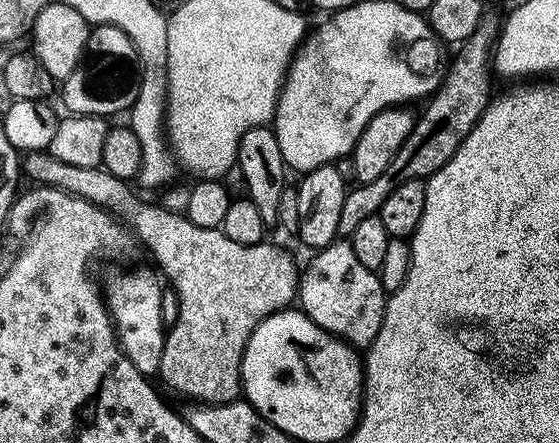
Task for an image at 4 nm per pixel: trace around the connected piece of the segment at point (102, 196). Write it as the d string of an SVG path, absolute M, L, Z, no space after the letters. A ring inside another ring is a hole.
M47 151L24 153L22 157L22 173L40 187L59 189L72 193L75 197L94 203L99 209L107 209L113 215L125 217L127 228L152 252L156 260L155 268L162 274L163 280L170 284L171 292L176 295L176 321L167 330L162 347L162 363L158 374L168 389L173 389L180 397L188 397L189 402L205 405L221 405L227 401L235 401L241 396L240 364L246 351L246 343L250 335L270 315L287 309L297 300L300 273L298 265L284 249L276 245L261 243L247 245L234 243L234 239L226 239L221 228L198 227L190 223L183 212L171 213L160 205L151 205L143 201L129 182L110 175L103 167L73 167L70 163L62 163L54 159Z

